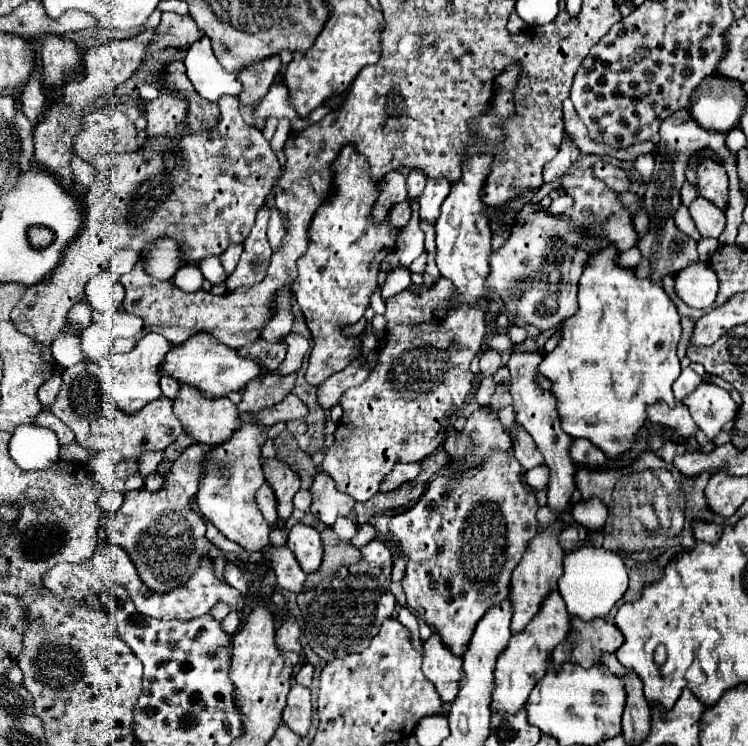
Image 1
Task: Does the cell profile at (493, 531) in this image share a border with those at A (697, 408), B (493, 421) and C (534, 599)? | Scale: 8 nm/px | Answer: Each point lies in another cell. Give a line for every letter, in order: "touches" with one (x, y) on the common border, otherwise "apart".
A: apart
B: touches (488, 455)
C: touches (519, 560)

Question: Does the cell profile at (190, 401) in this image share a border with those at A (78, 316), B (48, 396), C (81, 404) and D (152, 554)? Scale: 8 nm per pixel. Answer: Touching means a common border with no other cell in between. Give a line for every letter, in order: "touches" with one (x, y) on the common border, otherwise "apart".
A: apart
B: apart
C: touches (177, 416)
D: touches (203, 443)

